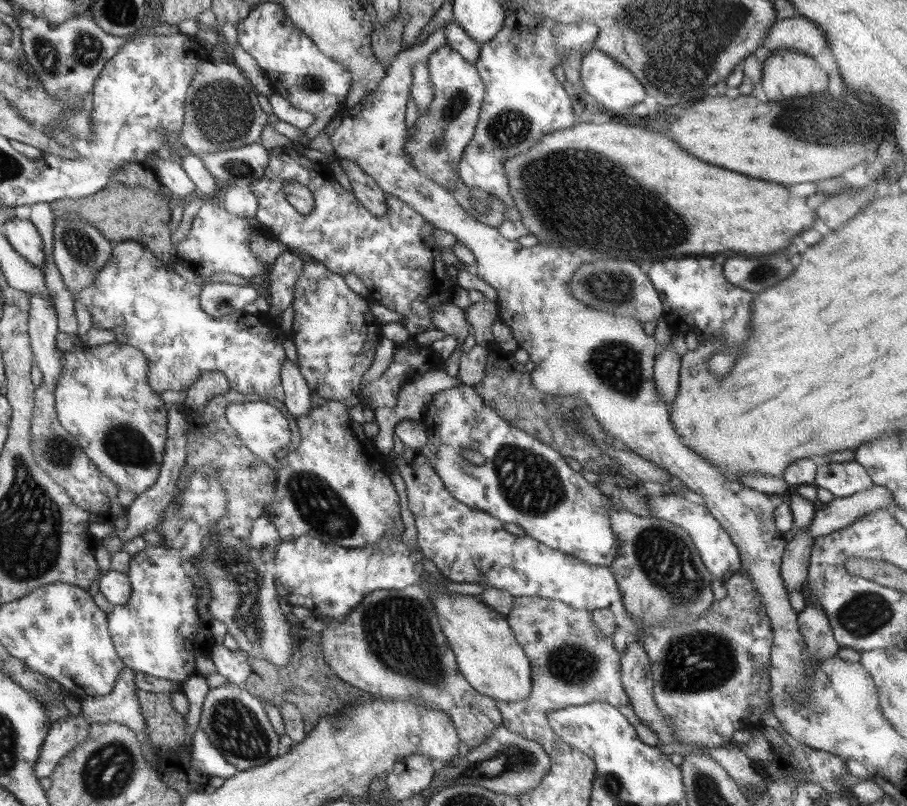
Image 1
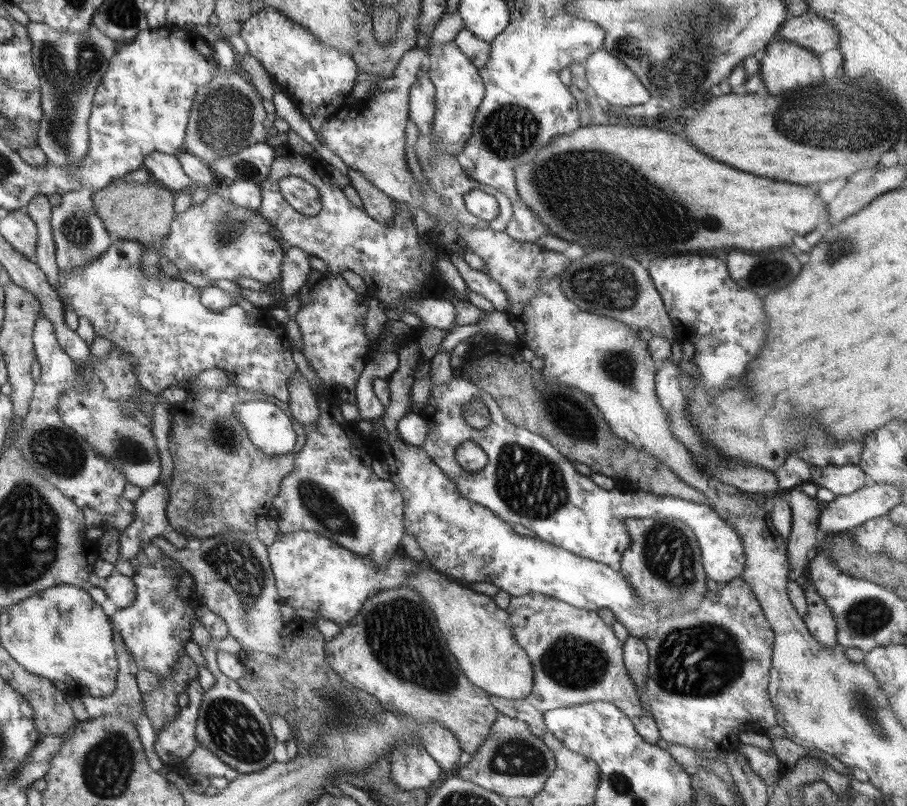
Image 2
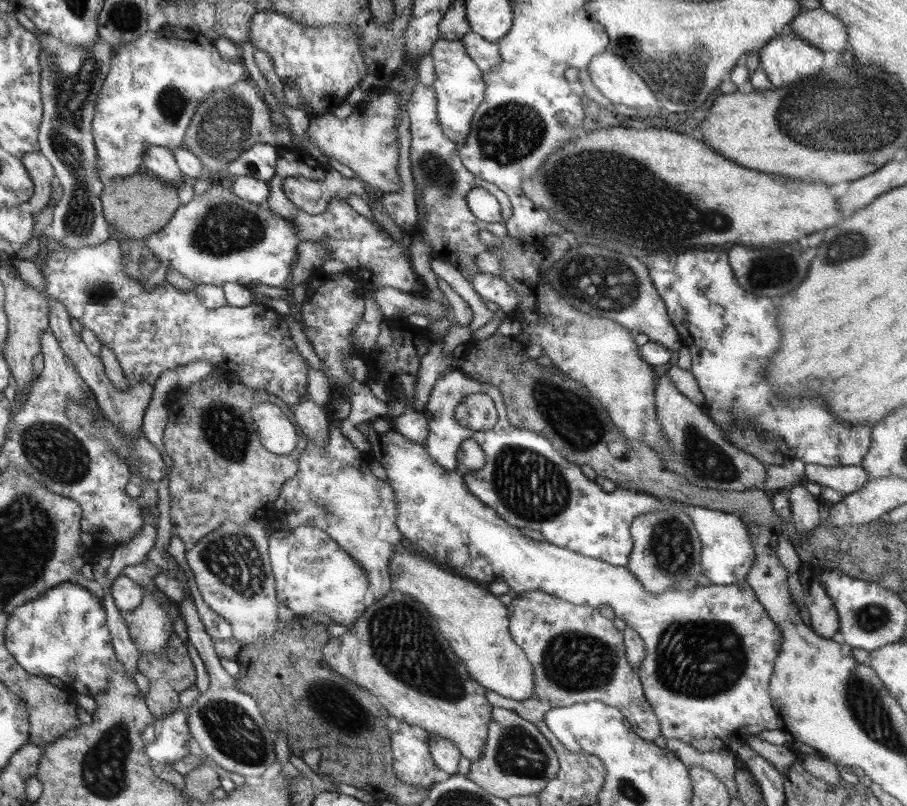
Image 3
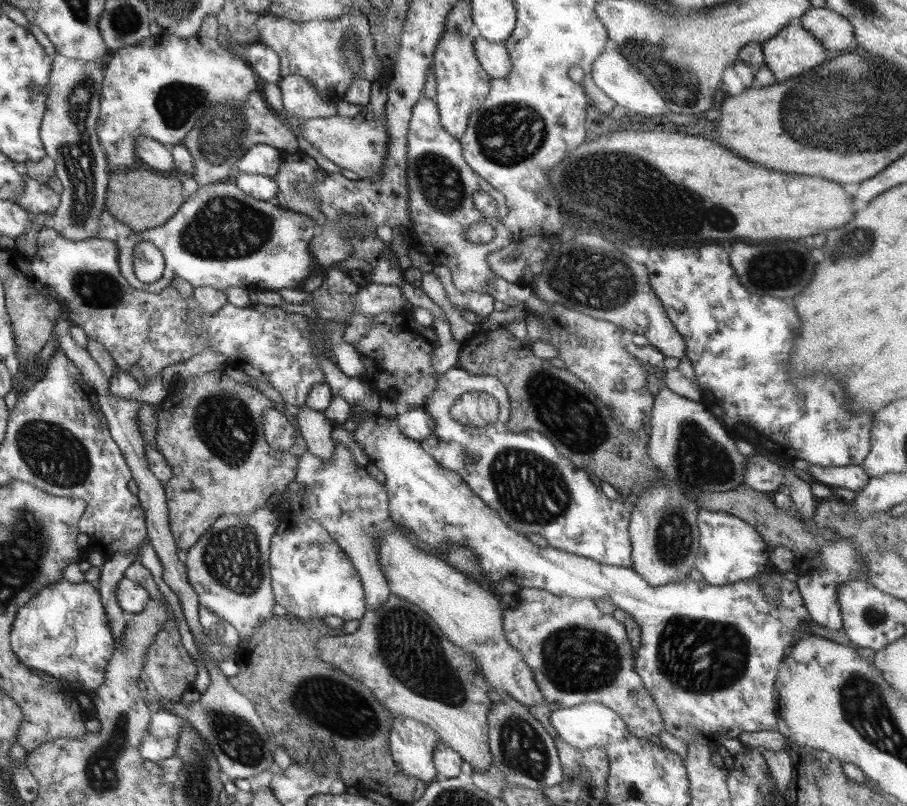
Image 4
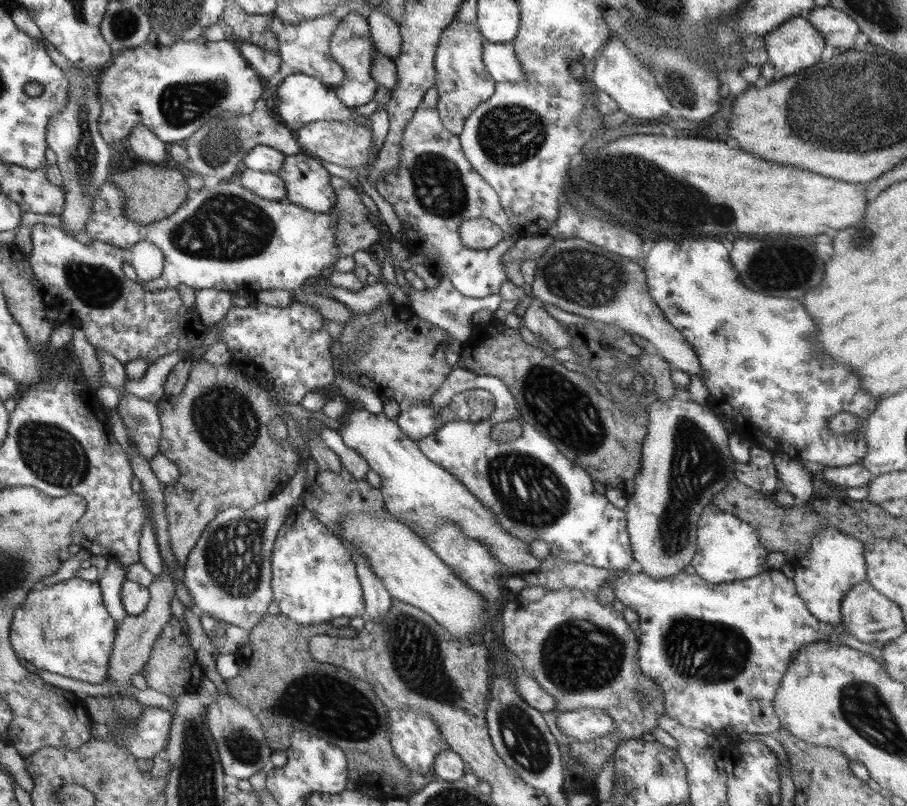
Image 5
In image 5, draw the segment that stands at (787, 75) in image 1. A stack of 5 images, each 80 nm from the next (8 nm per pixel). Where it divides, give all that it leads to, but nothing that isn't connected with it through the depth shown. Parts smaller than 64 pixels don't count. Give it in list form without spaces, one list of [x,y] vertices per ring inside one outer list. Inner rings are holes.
[[[797,16],[786,21],[782,26],[764,36],[768,60],[777,71],[791,75],[804,68],[808,68],[822,60],[825,50],[824,37],[808,22],[805,16]]]

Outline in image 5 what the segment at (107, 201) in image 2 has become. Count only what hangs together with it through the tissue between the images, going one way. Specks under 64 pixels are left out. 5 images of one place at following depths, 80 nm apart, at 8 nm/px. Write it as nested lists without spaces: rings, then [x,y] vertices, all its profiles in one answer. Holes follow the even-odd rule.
[[[136,161],[135,167],[126,172],[112,172],[111,182],[119,186],[127,196],[125,212],[127,217],[136,223],[152,224],[163,218],[175,214],[190,196],[190,188],[186,177],[180,170],[173,169],[170,165],[151,165]]]

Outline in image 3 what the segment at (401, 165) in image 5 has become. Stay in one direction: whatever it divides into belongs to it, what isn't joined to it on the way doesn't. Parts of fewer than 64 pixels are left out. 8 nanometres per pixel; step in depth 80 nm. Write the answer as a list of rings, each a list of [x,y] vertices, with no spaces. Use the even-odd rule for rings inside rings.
[[[418,80],[411,97],[405,104],[405,109],[410,121],[412,174],[415,182],[420,184],[424,202],[424,221],[420,230],[415,232],[422,235],[424,242],[432,247],[433,263],[450,262],[456,270],[460,270],[460,274],[465,279],[470,280],[474,274],[480,274],[476,265],[476,255],[491,248],[479,239],[479,230],[493,232],[499,239],[508,235],[504,221],[510,219],[513,213],[510,200],[496,185],[472,175],[464,167],[458,153],[460,144],[448,140],[442,133],[437,117],[437,96],[432,85],[425,86]],[[474,188],[484,188],[498,200],[501,206],[502,223],[484,222],[476,218],[468,209],[466,194]]]

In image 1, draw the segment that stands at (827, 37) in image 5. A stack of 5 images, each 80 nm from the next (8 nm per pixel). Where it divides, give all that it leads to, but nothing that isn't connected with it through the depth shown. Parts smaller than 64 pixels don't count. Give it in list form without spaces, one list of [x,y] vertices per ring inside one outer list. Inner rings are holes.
[[[795,15],[791,18],[776,19],[768,29],[760,48],[760,58],[775,50],[788,48],[816,58],[827,46],[825,34],[807,18]]]

